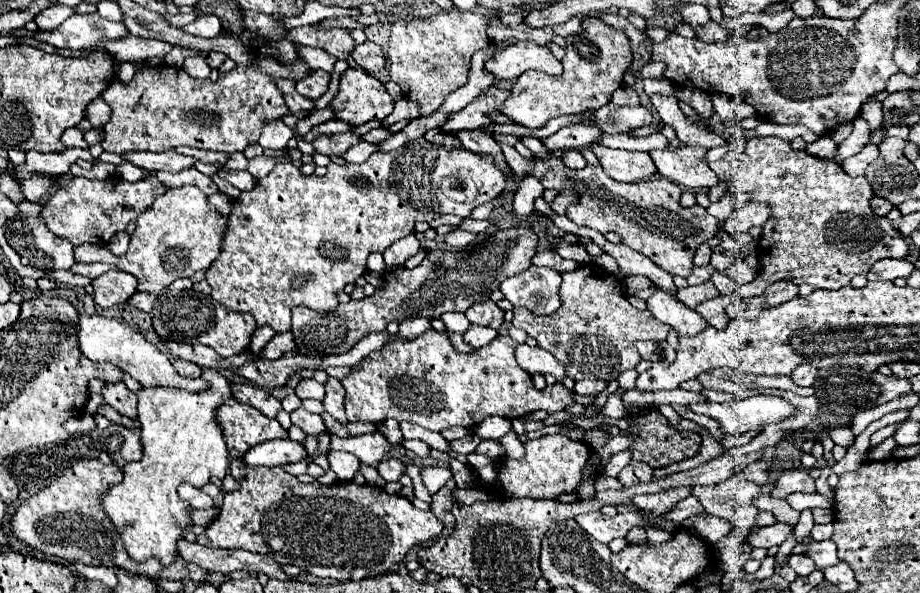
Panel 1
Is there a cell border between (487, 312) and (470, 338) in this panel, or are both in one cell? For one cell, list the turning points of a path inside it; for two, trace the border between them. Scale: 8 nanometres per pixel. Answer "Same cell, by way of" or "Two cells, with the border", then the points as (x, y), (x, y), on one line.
Two cells, with the border (472, 325), (476, 324), (479, 326), (491, 327), (495, 330), (498, 330), (499, 332)

